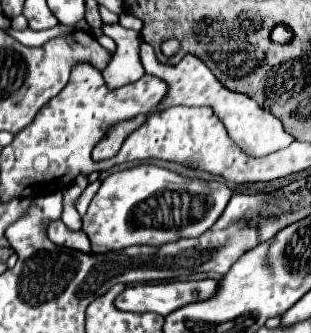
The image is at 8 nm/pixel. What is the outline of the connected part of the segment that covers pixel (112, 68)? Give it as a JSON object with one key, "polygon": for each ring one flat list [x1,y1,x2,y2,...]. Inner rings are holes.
{"polygon":[[112,23,112,25,102,25,102,33,112,37,116,41,116,53,110,61,110,65,102,71,104,81,110,89,116,87,124,87,132,81,138,81,140,75,144,75,144,69,140,65,140,57,138,57,138,45,140,35,136,31,130,31,126,27,122,27,120,23]]}

